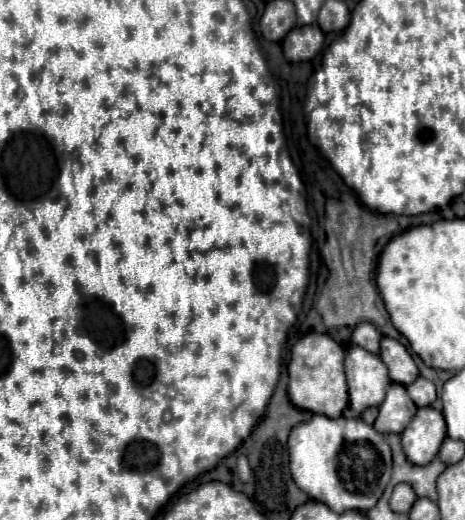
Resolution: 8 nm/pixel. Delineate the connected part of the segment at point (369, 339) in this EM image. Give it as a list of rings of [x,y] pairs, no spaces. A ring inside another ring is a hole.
[[[358,323],[352,333],[352,343],[358,347],[364,347],[366,351],[372,351],[372,353],[378,353],[380,339],[382,339],[382,335],[372,323]]]

